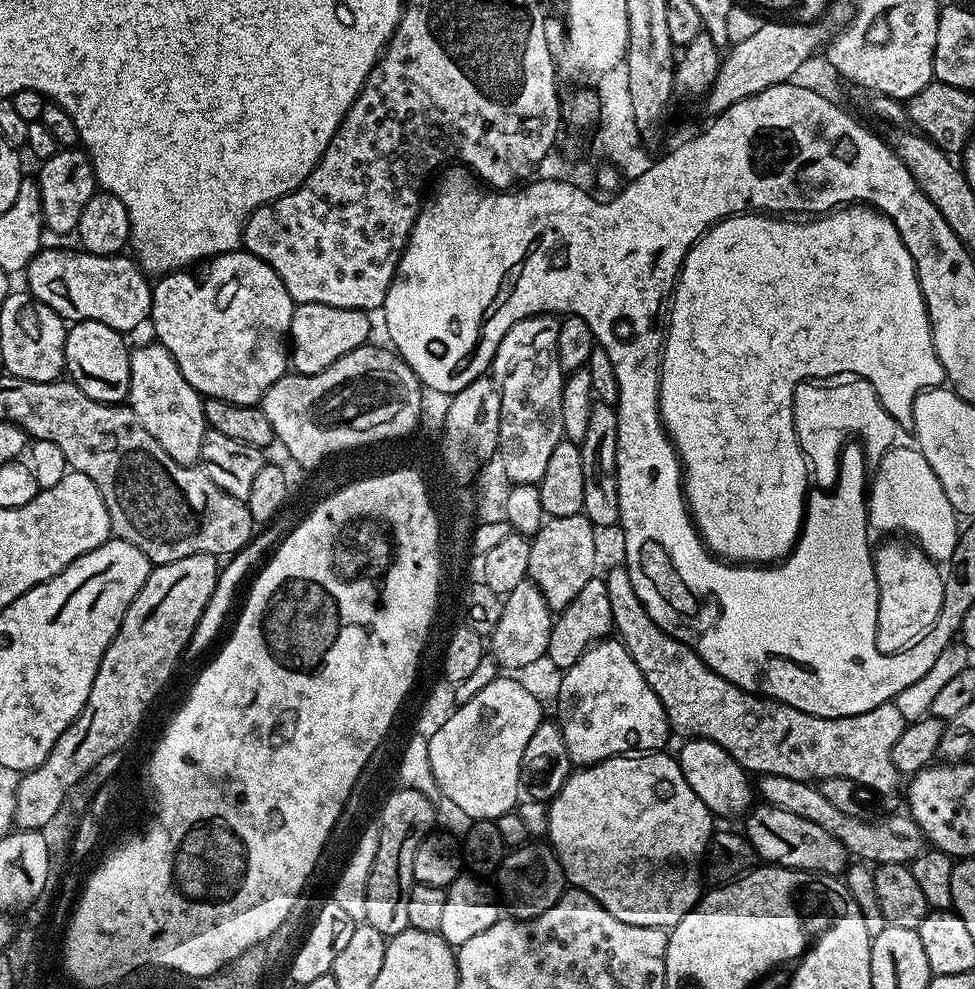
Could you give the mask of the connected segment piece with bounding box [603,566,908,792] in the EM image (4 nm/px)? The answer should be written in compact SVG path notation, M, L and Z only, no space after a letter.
M612 568L603 579L606 582L606 594L610 594L610 614L615 635L626 646L630 658L634 658L634 666L642 670L642 678L650 682L650 690L658 694L658 702L662 702L668 723L675 731L677 728L678 731L685 732L683 735L688 738L705 736L708 740L718 742L718 746L729 752L749 774L782 774L786 778L809 782L834 777L850 778L853 783L862 786L880 786L884 792L892 792L897 788L900 773L894 766L892 750L908 721L902 718L895 701L876 706L866 714L824 719L818 715L806 714L780 700L769 700L766 696L742 690L734 686L734 682L714 674L714 670L710 670L710 666L702 662L693 648L661 630L654 618L646 614L646 606L642 606L638 594L634 594L627 568Z

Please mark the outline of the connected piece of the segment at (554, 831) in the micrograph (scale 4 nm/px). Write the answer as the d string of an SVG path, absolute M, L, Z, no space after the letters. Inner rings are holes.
M657 750L643 754L611 756L609 760L603 760L597 764L577 767L569 775L562 790L556 792L556 797L547 801L548 832L546 840L552 851L556 853L558 862L564 871L565 881L573 889L590 894L602 907L610 910L610 914L614 914L614 918L618 918L622 922L630 922L630 926L654 926L670 930L675 924L682 922L682 918L686 918L686 914L690 914L690 910L696 907L696 903L700 901L702 865L714 831L714 825L712 825L714 817L702 802L702 798L698 798L698 794L694 794L694 790L690 790L690 782L686 782L686 778L682 774L679 759L675 755L667 756L666 753L667 751Z

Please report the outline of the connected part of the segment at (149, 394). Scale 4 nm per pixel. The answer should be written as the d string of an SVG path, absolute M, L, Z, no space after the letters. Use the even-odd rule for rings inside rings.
M159 342L133 347L130 351L130 390L127 407L134 410L138 422L150 430L150 434L179 464L196 464L202 450L202 438L209 426L204 417L205 397L182 378L178 362Z

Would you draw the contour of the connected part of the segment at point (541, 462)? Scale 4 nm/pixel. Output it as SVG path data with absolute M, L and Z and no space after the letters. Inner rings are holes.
M555 315L527 316L506 330L492 359L490 372L498 378L502 398L498 451L512 484L539 485L554 446L564 439L562 390L566 373L558 362L559 329Z

